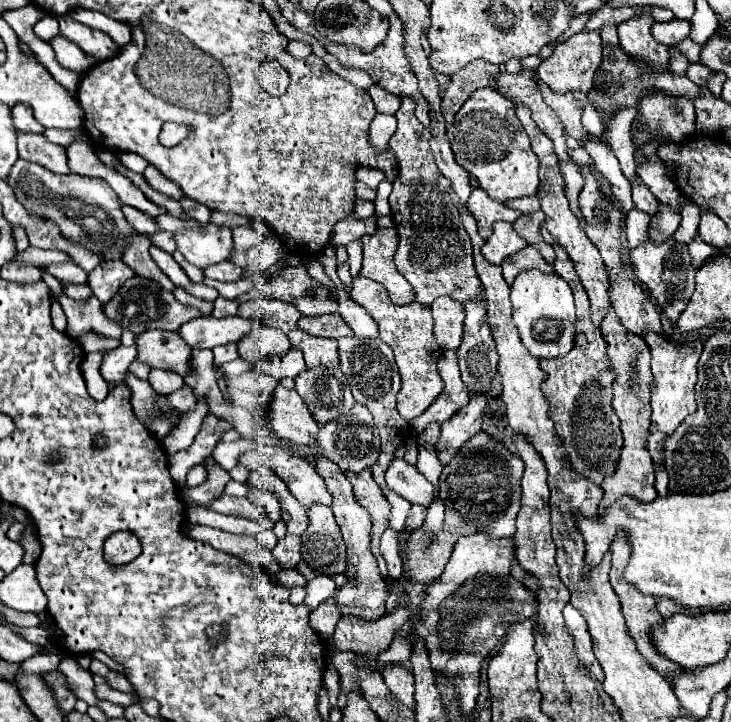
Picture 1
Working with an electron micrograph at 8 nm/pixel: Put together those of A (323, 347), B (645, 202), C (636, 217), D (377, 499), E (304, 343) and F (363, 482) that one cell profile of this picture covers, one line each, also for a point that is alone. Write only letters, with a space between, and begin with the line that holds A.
A E
B
C
D F

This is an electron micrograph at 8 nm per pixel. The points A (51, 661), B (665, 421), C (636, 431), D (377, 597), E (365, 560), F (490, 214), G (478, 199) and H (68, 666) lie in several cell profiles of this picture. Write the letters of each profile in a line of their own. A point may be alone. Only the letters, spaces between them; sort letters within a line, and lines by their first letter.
A
B
C
D E
F G
H

